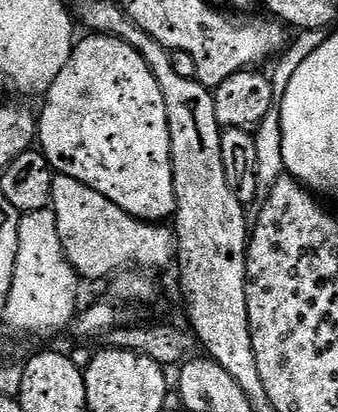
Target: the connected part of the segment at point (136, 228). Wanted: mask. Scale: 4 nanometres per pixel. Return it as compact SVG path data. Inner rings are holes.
M60 173L53 179L49 208L57 219L61 247L80 278L99 281L118 269L127 271L138 267L143 271L151 271L147 269L163 269L170 261L172 264L176 260L175 235L166 224L142 221L140 217L121 211L117 203L105 199L105 195L93 191L93 187L69 175Z

